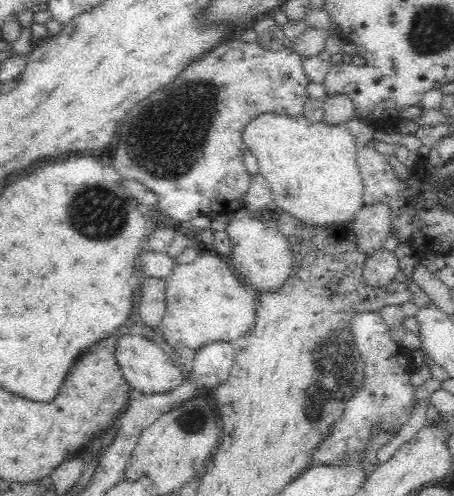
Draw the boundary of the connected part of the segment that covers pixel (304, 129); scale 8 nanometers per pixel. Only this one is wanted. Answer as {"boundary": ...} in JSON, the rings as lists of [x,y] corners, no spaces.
{"boundary":[[[272,113],[260,114],[242,130],[246,148],[256,155],[259,172],[268,180],[272,190],[272,207],[287,212],[306,226],[346,226],[366,206],[363,201],[363,182],[357,165],[354,137],[346,126],[326,125],[308,121],[301,116],[284,116]]]}

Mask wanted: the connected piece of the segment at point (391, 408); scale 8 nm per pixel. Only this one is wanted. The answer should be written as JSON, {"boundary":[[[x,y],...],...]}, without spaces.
{"boundary":[[[362,312],[351,320],[350,331],[355,345],[364,359],[365,378],[360,388],[345,402],[340,420],[324,442],[312,450],[313,464],[324,466],[356,465],[362,462],[372,434],[393,432],[398,434],[402,425],[410,420],[416,405],[417,387],[412,385],[412,362],[405,360],[403,347],[394,339],[379,312]]]}

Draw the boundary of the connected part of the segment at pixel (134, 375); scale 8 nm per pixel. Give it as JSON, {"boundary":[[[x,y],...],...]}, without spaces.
{"boundary":[[[119,332],[114,356],[124,378],[133,390],[137,390],[139,395],[170,392],[170,390],[178,388],[184,381],[182,372],[168,359],[162,348],[157,344],[152,344],[148,338],[128,336],[128,334],[122,334],[122,338],[120,338]]]}

